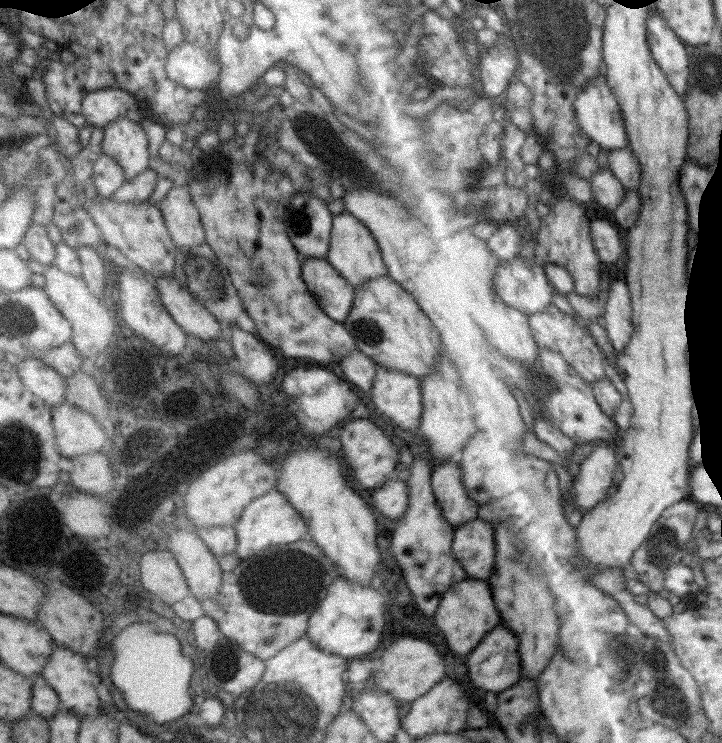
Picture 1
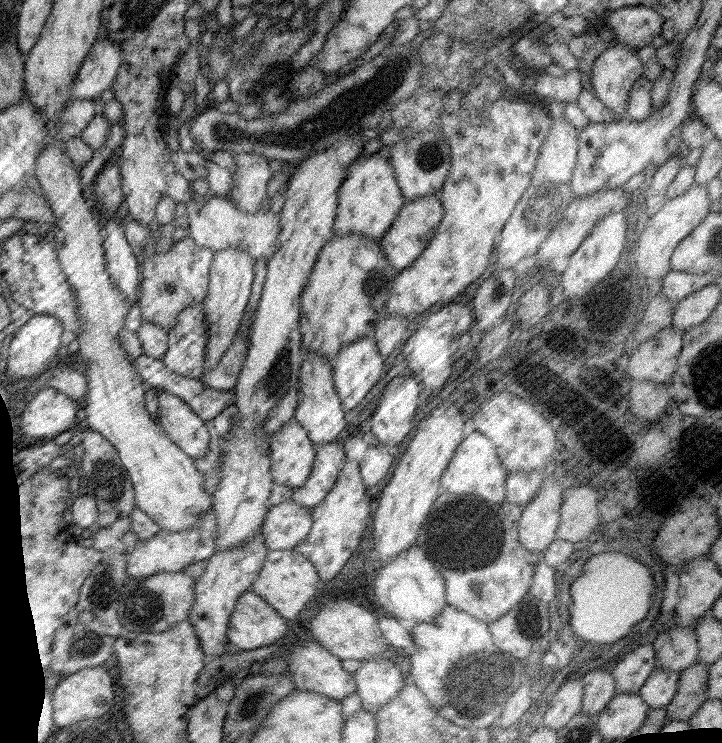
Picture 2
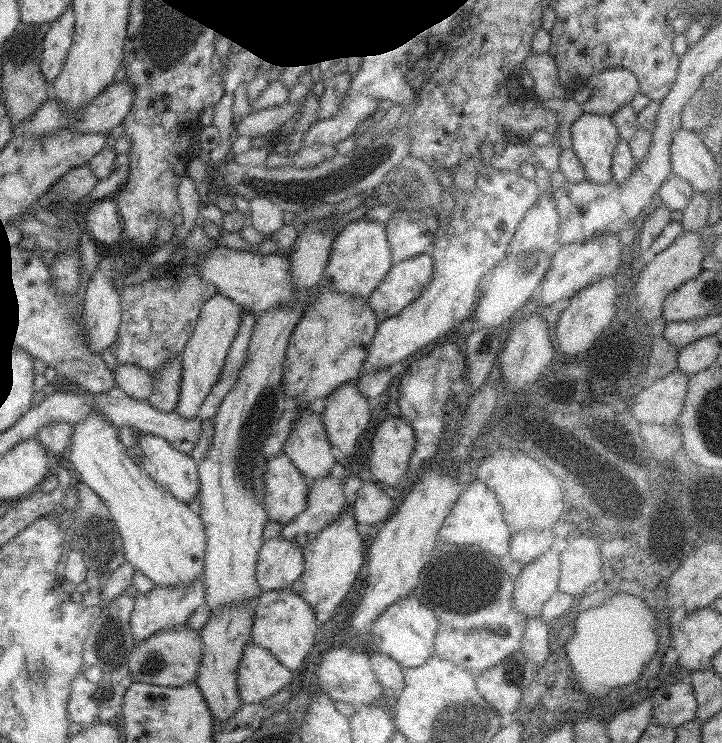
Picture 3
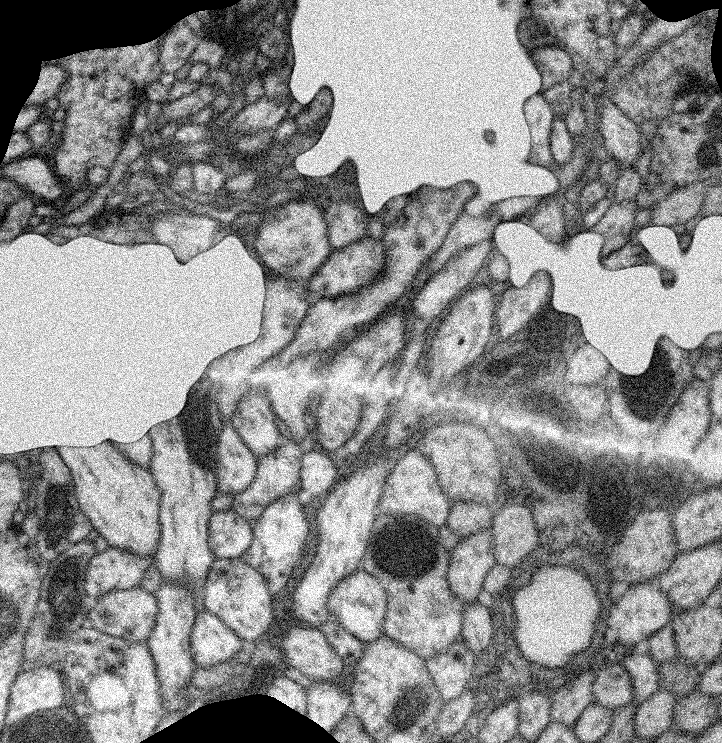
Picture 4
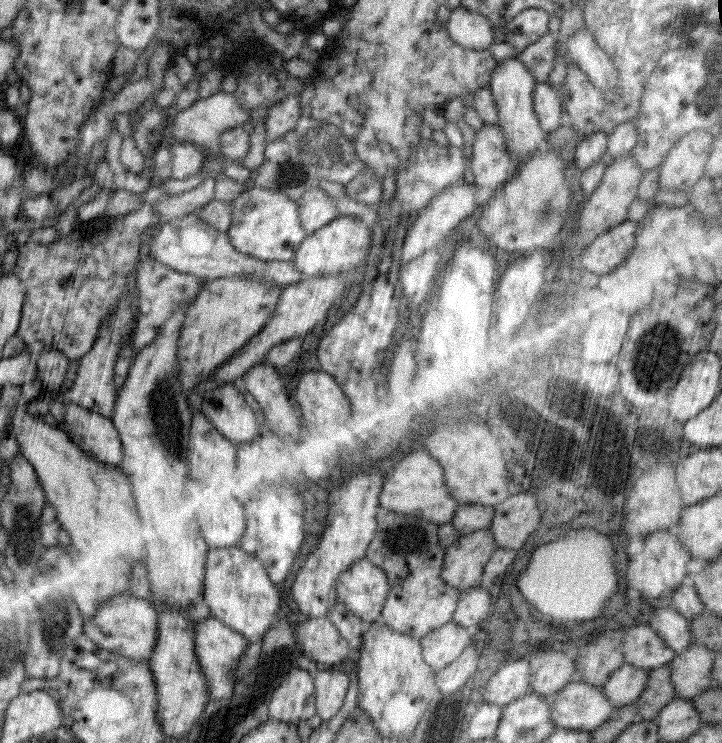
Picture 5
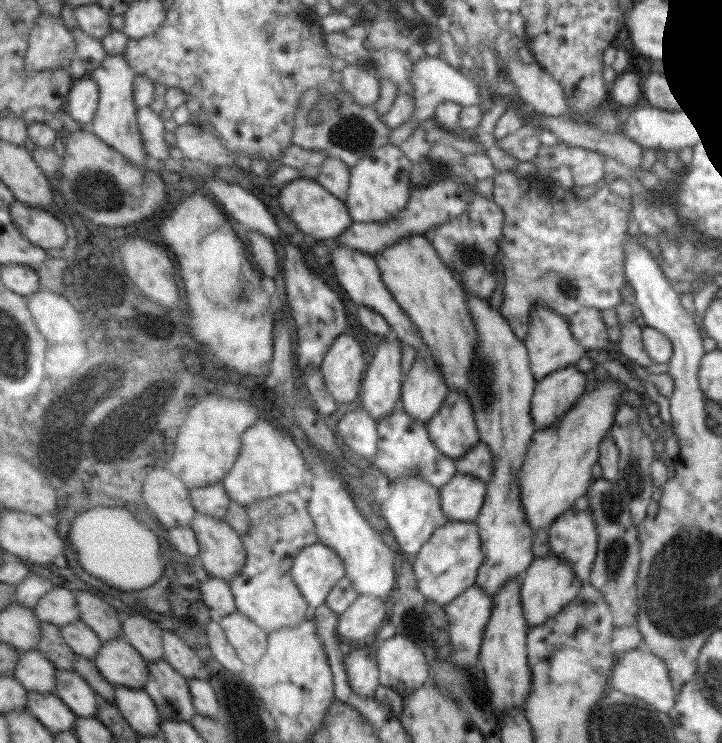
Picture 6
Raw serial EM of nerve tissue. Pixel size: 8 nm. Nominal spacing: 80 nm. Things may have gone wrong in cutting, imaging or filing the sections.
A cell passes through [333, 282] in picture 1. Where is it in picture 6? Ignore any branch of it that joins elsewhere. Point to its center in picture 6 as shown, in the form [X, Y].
[315, 211]

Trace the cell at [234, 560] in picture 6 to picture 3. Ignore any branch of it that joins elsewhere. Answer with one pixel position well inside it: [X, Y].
[538, 582]

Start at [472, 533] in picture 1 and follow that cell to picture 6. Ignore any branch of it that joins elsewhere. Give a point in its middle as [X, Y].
[463, 498]

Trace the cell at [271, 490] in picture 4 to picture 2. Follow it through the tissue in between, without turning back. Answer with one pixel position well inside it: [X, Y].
[328, 461]

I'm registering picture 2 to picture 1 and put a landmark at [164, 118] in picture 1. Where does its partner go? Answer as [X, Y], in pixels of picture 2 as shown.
[571, 43]

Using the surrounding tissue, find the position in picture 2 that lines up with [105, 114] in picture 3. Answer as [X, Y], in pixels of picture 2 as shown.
[84, 85]

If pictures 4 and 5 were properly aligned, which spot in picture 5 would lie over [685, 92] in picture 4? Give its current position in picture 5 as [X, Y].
[673, 28]

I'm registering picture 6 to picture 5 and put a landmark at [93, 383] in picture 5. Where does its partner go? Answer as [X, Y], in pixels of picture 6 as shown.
[549, 335]

